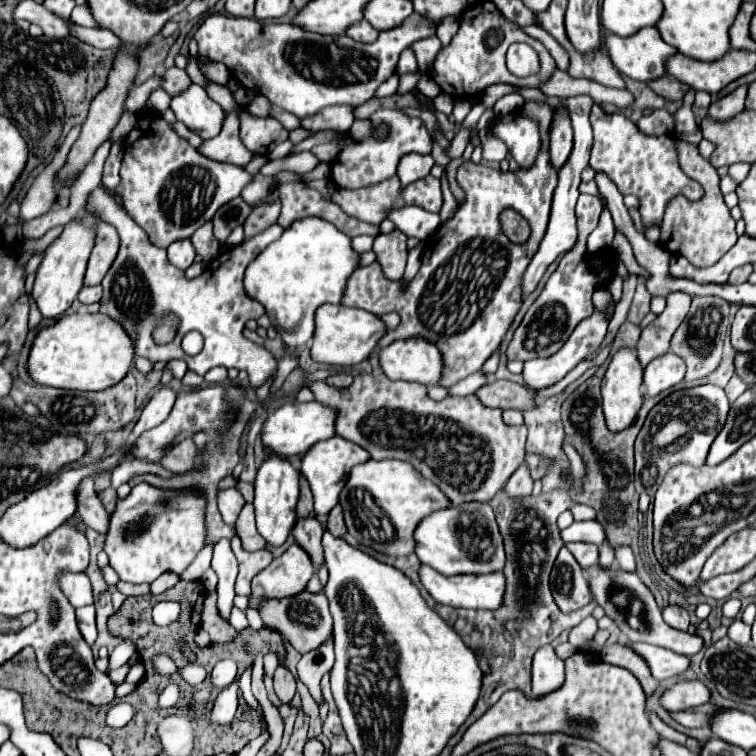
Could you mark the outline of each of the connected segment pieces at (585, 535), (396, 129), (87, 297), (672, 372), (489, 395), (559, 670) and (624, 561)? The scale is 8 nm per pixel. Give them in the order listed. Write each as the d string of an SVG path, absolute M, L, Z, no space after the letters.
M593 519L593 521L575 521L571 527L567 527L567 529L561 531L561 537L563 537L565 543L585 541L585 543L603 545L607 541L605 527L597 519Z
M379 109L377 113L371 115L373 129L379 123L387 123L391 127L389 137L385 141L373 141L371 135L363 139L359 145L347 147L343 153L337 155L337 159L331 165L331 180L341 189L361 189L361 187L371 187L377 185L385 179L391 179L395 175L397 163L405 153L431 153L431 135L425 129L425 123L417 117L409 117L401 111L391 111L391 109Z
M93 285L93 287L83 287L79 291L79 301L81 303L95 303L101 299L101 285Z
M667 353L667 355L653 359L649 367L645 367L643 381L647 385L647 393L655 397L657 393L677 385L683 377L685 377L685 363L677 355Z
M493 381L489 385L483 385L477 391L477 395L489 407L519 409L519 411L527 411L527 409L537 407L533 393L525 385L519 385L513 381Z
M551 645L541 647L531 663L531 683L535 695L545 695L547 691L553 691L561 687L561 681L565 681L563 673L563 659L557 657L555 649Z
M619 547L615 551L615 559L617 559L617 565L623 571L627 571L627 573L635 573L637 571L637 567L635 567L635 555L633 555L633 551L629 547Z

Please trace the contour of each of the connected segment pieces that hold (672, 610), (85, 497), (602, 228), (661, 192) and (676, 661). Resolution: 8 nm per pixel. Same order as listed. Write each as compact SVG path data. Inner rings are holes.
M667 603L667 605L663 607L663 619L665 619L665 623L671 625L673 629L687 631L687 627L689 627L689 615L687 615L687 611L685 611L683 607L679 607L679 605Z
M85 477L79 483L79 489L77 489L77 513L81 515L85 525L93 527L99 533L105 533L105 527L109 523L109 513L103 509L101 501L97 499L91 477Z
M602 211L596 229L589 235L587 250L591 254L603 248L611 248L615 235L615 226L610 211Z
M597 103L593 105L589 119L595 137L591 149L591 167L595 171L605 171L623 195L635 195L641 201L641 219L645 223L661 227L669 199L677 195L685 195L691 201L701 199L703 187L681 171L671 137L647 137L631 119L623 115L609 115Z
M635 643L631 645L639 655L645 655L645 661L651 667L651 673L655 679L663 681L669 677L677 677L681 673L685 673L691 665L691 659L685 655L677 655L669 649L663 647L653 647L649 643Z

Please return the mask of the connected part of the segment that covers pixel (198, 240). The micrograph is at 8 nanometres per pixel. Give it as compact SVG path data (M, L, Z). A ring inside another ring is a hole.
M211 221L203 223L203 225L191 235L191 243L195 245L195 251L203 257L205 263L209 263L211 259L216 259L219 255L220 243L214 237Z

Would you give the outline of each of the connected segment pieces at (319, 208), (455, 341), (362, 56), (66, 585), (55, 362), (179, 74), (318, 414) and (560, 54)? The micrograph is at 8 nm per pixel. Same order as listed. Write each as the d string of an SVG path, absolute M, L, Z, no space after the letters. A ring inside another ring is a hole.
M287 183L287 185L275 187L271 191L271 195L267 197L267 201L273 201L273 199L281 199L281 203L283 203L279 225L285 229L297 219L317 215L317 217L333 223L339 231L343 231L349 237L357 237L363 233L367 233L367 235L379 233L379 225L371 225L371 223L345 215L341 211L341 207L337 207L333 201L325 201L317 191L307 189L303 183Z
M529 100L525 101L521 111L539 123L542 146L535 165L529 169L503 172L465 161L457 169L457 181L465 189L467 197L457 207L455 215L427 239L423 265L415 279L407 285L401 285L401 279L391 281L375 261L351 275L345 299L341 301L347 307L359 307L377 315L391 311L399 313L401 325L395 331L387 331L381 345L409 337L423 337L435 343L445 359L445 375L439 383L441 387L449 387L479 371L481 365L499 349L523 303L523 273L545 235L551 197L557 185L557 171L553 171L549 163L553 107L545 102ZM505 207L513 207L529 221L531 237L527 243L511 243L499 229L497 215Z
M413 13L403 27L383 31L375 43L359 43L347 35L329 37L303 31L295 23L261 23L257 19L239 19L209 15L195 31L199 53L211 61L227 65L231 75L251 91L259 91L273 105L297 115L299 119L319 113L331 105L359 107L369 101L375 89L387 81L397 67L397 59L411 43L435 35L435 27L417 19Z
M63 571L57 579L61 591L69 599L73 607L85 607L93 603L91 595L91 583L85 573L73 573L73 571Z
M73 313L63 315L57 323L43 327L29 351L27 371L37 385L79 389L79 391L101 391L119 383L133 365L133 343L107 315L101 313Z
M171 67L171 69L167 69L165 71L165 75L163 75L163 89L171 95L171 97L175 97L175 95L179 95L179 93L183 93L185 89L189 89L191 87L191 79L189 79L189 75L183 71L183 69L177 69L177 67Z
M319 401L311 403L285 403L283 407L269 413L265 425L263 425L263 445L273 453L281 457L291 455L305 455L309 447L313 447L319 441L331 439L335 435L335 421L337 421L337 409L323 405Z
M533 25L525 27L525 31L543 41L543 45L549 49L549 53L553 55L553 59L555 59L555 63L557 63L557 67L559 67L561 71L567 71L567 69L569 69L569 55L567 55L567 51L565 51L549 33L545 33L543 29L537 29L537 27L533 27Z

